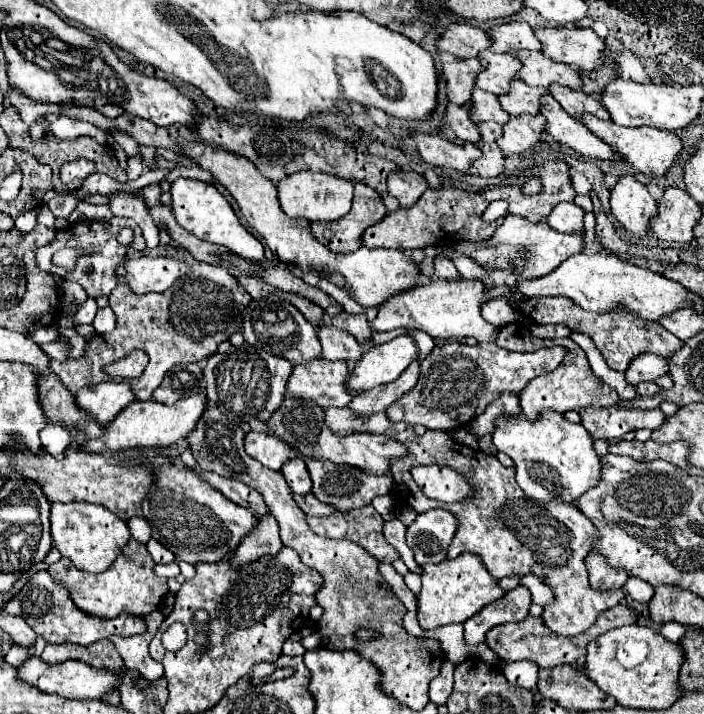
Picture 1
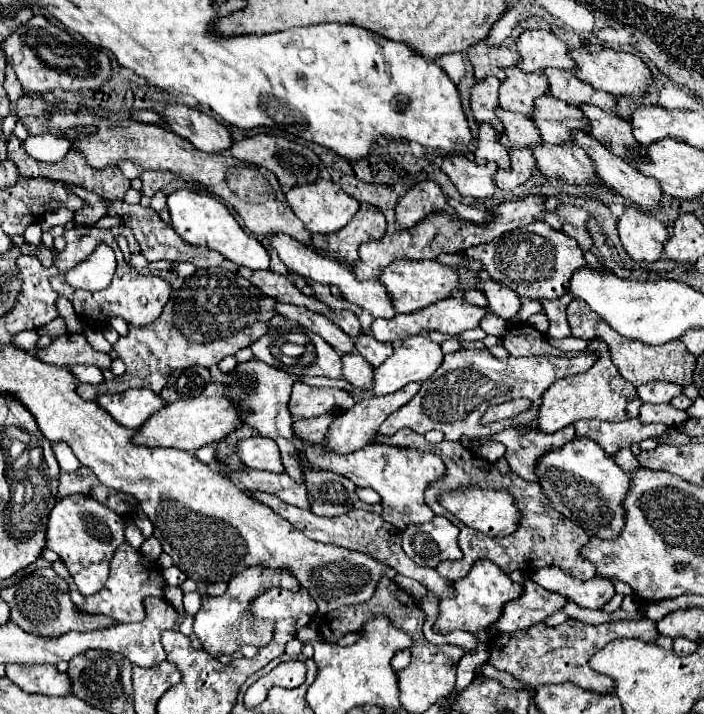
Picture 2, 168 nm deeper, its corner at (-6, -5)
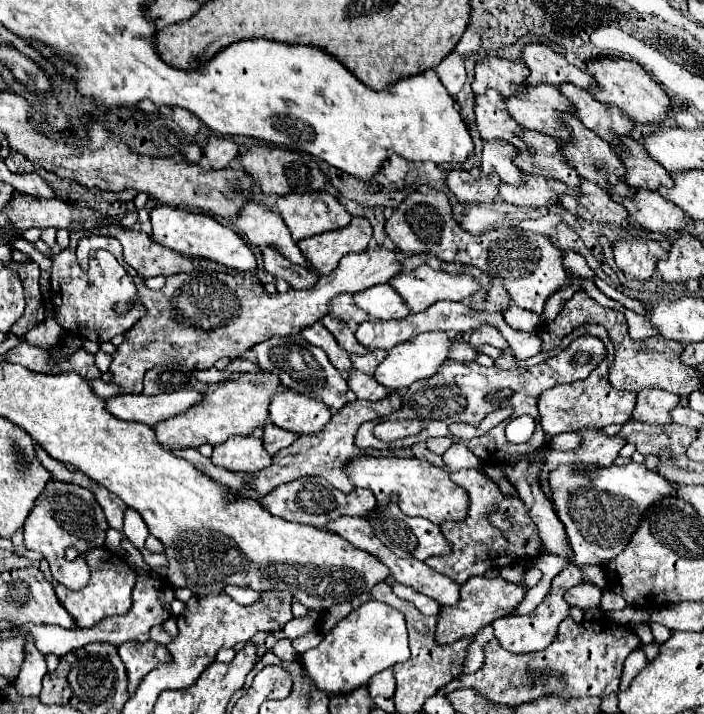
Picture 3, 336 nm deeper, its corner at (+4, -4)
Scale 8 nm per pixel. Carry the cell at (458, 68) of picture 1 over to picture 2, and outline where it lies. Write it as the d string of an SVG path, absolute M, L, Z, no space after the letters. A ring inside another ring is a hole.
M490 76L482 82L476 82L476 86L472 88L472 112L474 112L474 118L482 124L490 124L496 132L504 132L504 126L502 122L498 120L496 116L496 110L500 108L498 104L498 86L500 86L500 80Z

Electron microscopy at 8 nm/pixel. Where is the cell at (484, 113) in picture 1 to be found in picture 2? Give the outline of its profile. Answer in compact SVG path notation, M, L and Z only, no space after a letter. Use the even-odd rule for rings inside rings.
M498 110L496 114L506 128L500 136L500 142L506 148L532 148L544 144L544 140L540 138L540 130L532 122L532 118L524 114L512 114L508 110Z

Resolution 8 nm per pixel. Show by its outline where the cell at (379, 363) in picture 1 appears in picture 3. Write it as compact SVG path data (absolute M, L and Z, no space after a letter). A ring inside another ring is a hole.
M442 331L420 333L412 341L404 341L398 347L392 347L388 351L386 359L376 367L374 379L388 389L404 389L418 379L432 377L436 373L436 369L448 359L448 349L450 349L450 339L446 333L442 333Z

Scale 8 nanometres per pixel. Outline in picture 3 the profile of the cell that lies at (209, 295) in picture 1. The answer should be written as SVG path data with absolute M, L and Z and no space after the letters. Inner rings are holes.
M90 235L80 239L76 257L82 269L88 265L88 249L108 249L134 279L140 300L148 309L148 315L126 333L122 345L112 353L112 383L116 383L122 393L142 393L144 373L156 365L176 359L176 363L194 371L210 369L218 359L240 357L252 345L274 335L296 335L306 325L320 321L320 317L330 311L328 303L332 297L386 283L402 269L398 249L376 245L342 257L338 269L330 275L322 275L312 289L290 289L286 293L268 295L266 291L254 291L250 275L228 275L210 269L196 269L192 273L170 275L166 279L166 287L152 291L144 284L145 280L124 261L122 245L114 237Z

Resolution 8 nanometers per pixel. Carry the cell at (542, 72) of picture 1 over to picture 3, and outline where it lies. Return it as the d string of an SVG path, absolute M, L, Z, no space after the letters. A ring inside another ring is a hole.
M562 83L558 89L574 105L572 115L578 117L588 129L596 131L602 139L606 139L614 145L614 143L618 143L620 135L630 133L632 121L626 119L618 107L600 103L586 89L580 89L570 83L566 83L566 85Z

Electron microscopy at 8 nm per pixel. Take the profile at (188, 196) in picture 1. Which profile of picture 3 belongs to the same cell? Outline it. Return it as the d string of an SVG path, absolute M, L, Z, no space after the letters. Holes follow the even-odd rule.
M160 205L150 211L150 221L152 221L152 239L158 245L164 245L176 253L182 253L186 257L206 257L212 259L224 267L238 269L242 273L254 271L256 269L256 257L246 245L246 241L232 231L230 227L220 225L214 217L188 211L188 209L178 209L178 207L168 207Z

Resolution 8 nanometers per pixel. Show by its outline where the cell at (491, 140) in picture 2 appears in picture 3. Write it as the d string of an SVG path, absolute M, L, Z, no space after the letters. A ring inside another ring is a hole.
M484 141L482 145L482 163L480 163L480 173L484 171L496 171L502 181L514 185L522 183L522 173L520 169L512 163L516 149L510 143L502 141Z

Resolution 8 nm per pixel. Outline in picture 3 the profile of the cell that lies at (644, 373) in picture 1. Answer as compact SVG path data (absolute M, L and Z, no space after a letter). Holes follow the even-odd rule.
M642 389L638 393L632 419L652 425L666 425L672 421L670 409L676 407L678 401L680 397L676 393L668 393L664 389Z

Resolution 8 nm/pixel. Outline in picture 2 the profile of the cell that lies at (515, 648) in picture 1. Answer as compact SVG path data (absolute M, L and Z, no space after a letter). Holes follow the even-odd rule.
M642 618L636 622L622 622L622 624L582 624L578 620L568 620L560 626L546 626L546 624L536 624L528 630L528 634L516 632L516 634L498 634L494 640L490 640L488 650L490 658L488 664L494 666L500 672L506 672L514 676L518 682L524 686L536 690L542 684L576 684L584 690L598 692L598 694L610 694L614 692L614 682L612 678L596 672L590 668L590 658L598 650L602 650L608 642L616 638L638 638L644 642L656 642L658 630L656 622Z

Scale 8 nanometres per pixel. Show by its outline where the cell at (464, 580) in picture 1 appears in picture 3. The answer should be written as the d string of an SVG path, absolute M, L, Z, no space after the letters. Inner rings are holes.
M474 575L470 577L462 587L460 587L460 601L452 607L442 607L438 613L438 623L436 623L436 641L438 643L452 643L462 637L472 637L480 627L492 623L494 619L508 615L522 599L524 599L526 589L520 585L514 585L502 577L480 577Z

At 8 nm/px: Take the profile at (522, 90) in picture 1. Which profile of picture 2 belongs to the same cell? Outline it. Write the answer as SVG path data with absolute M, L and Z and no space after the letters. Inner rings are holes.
M542 96L536 100L536 112L532 114L532 120L536 122L544 142L550 144L574 142L572 132L576 130L590 134L584 112L566 102L558 102L552 96Z

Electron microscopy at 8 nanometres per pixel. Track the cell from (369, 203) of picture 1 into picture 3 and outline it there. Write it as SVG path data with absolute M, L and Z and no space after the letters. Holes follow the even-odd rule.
M352 217L352 221L330 233L320 233L298 241L300 251L318 275L332 273L346 253L358 253L368 247L372 239L372 225L366 217Z

